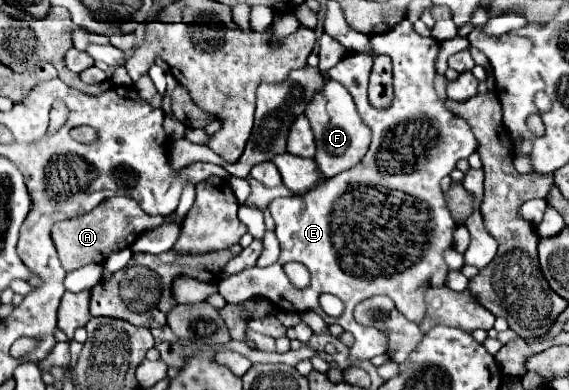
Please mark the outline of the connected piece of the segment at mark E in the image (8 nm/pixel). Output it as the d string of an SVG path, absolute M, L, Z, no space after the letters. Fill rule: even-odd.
M404 19L392 31L370 37L370 43L374 51L372 55L348 53L348 57L344 57L336 67L332 67L332 77L350 91L362 121L372 129L372 143L368 153L356 167L322 181L320 185L316 185L314 189L302 195L274 199L270 203L270 213L276 221L276 235L282 249L280 259L270 267L252 267L248 271L230 275L218 285L226 303L242 303L249 298L261 297L272 301L274 307L278 307L280 311L294 311L294 313L316 311L328 325L330 323L342 325L344 331L350 331L356 339L354 346L350 348L350 359L356 361L382 355L386 353L386 345L388 345L388 337L382 331L358 325L354 321L352 311L360 301L372 295L388 295L398 303L400 313L404 313L410 321L420 321L424 317L426 287L440 287L446 283L448 265L444 263L442 253L448 247L452 247L452 231L456 223L448 213L448 207L440 189L440 179L454 171L458 159L470 157L478 147L478 141L474 139L468 123L462 117L452 115L434 91L436 59L440 49L436 39L418 35L412 23ZM374 55L390 55L392 59L394 99L388 109L376 109L368 101L368 77L372 71ZM290 261L298 261L308 267L310 285L306 289L294 287L288 275L284 273L284 265ZM322 293L332 293L338 299L342 299L344 313L340 317L328 317L322 311L318 303L318 297Z

